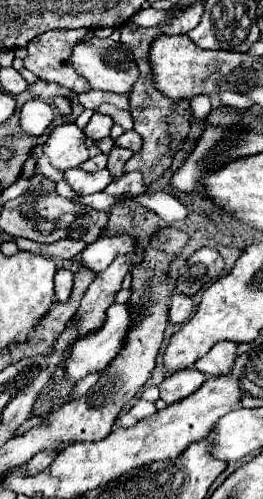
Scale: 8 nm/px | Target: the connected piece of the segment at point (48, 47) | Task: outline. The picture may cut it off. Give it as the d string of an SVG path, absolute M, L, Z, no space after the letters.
M81 28L81 30L49 30L41 36L35 36L35 40L31 40L27 44L29 54L23 60L25 68L31 70L33 74L37 74L41 80L61 84L61 86L73 90L75 94L87 92L89 84L87 84L87 80L83 80L83 76L79 76L75 72L75 68L71 64L71 52L73 52L75 44L79 44L81 40L91 40L91 38L93 38L93 30L87 30L87 28Z

